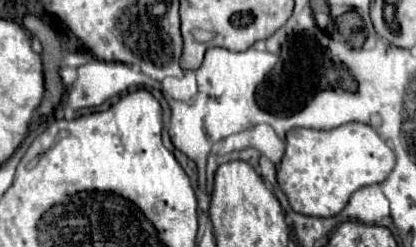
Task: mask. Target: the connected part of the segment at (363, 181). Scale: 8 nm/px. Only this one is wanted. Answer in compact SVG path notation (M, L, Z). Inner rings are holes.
M346 123L332 131L292 129L286 133L286 153L278 167L278 185L296 213L332 217L346 207L354 191L382 183L392 167L392 149L370 125Z

